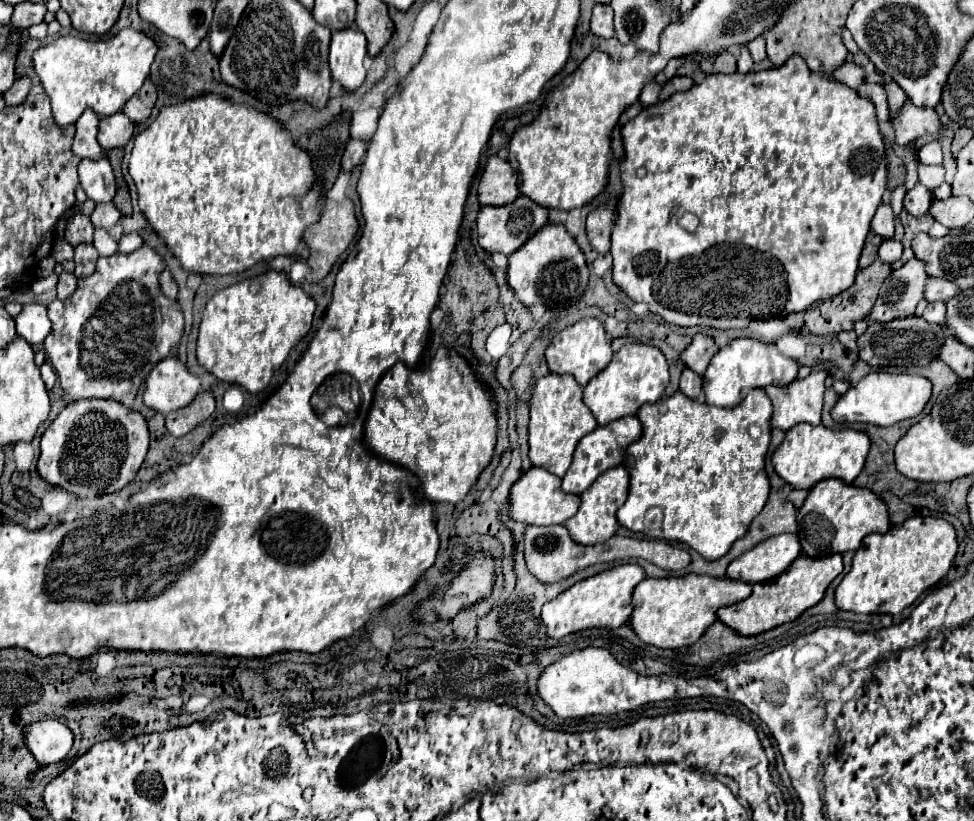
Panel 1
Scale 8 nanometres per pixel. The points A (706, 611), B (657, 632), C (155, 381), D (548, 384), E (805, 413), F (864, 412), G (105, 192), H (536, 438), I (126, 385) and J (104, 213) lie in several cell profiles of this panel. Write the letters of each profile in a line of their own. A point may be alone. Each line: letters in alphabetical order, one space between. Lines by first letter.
A B
C
D H
E
F
G
I
J

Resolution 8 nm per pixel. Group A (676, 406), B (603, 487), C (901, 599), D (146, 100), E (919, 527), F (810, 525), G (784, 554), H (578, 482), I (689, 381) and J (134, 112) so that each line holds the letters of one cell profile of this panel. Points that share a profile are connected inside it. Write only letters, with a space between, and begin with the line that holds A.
A
B
C E
D J
F
G
H
I

